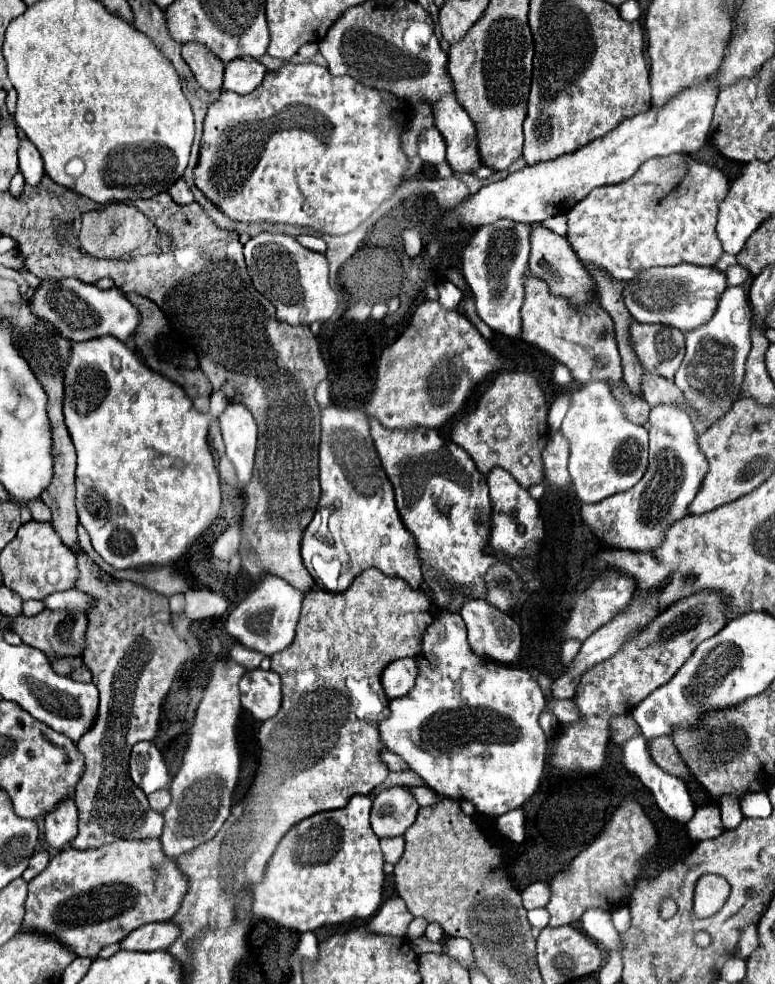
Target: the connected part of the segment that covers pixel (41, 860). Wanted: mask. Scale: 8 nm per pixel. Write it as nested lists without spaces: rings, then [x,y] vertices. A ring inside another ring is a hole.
[[[37,851],[33,857],[31,857],[31,861],[29,861],[29,867],[27,867],[27,871],[23,873],[23,879],[25,881],[31,881],[35,875],[39,875],[47,865],[49,865],[49,853],[47,851]]]

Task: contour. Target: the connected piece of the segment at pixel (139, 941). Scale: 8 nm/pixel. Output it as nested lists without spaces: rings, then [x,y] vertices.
[[[161,921],[161,923],[147,923],[143,927],[137,927],[127,935],[127,939],[119,941],[120,949],[129,951],[150,952],[157,949],[167,949],[173,945],[181,935],[181,927],[173,921]]]

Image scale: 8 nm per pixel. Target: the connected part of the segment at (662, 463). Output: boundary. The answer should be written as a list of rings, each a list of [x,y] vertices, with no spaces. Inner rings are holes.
[[[671,403],[651,407],[649,425],[649,467],[643,479],[635,487],[611,495],[611,499],[581,505],[581,521],[607,549],[655,555],[667,529],[687,515],[687,507],[695,499],[703,475],[707,475],[707,459],[699,451],[697,431],[683,407],[671,407]]]

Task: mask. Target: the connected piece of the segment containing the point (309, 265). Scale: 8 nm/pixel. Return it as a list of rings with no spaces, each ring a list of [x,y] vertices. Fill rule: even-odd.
[[[259,233],[245,243],[245,263],[257,291],[277,309],[275,317],[287,325],[327,321],[337,309],[337,295],[329,287],[329,265],[323,253],[299,245],[291,235]]]

